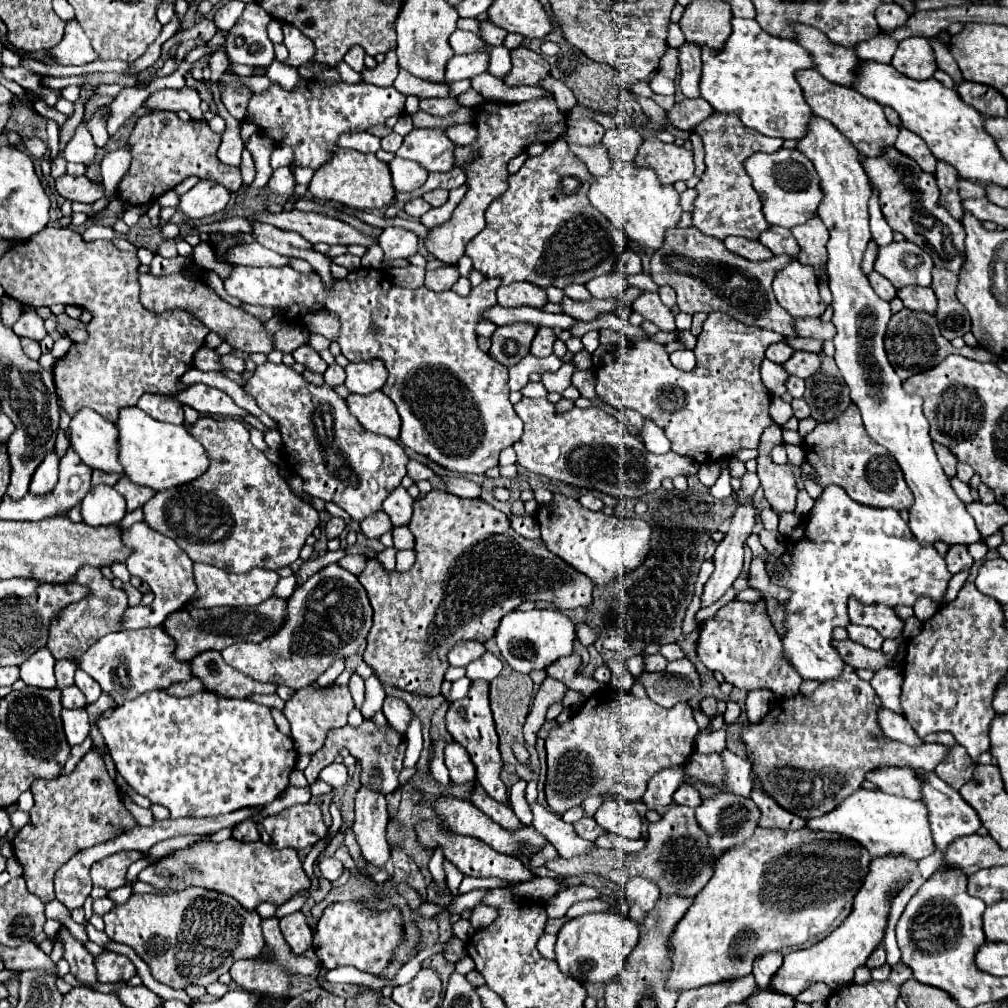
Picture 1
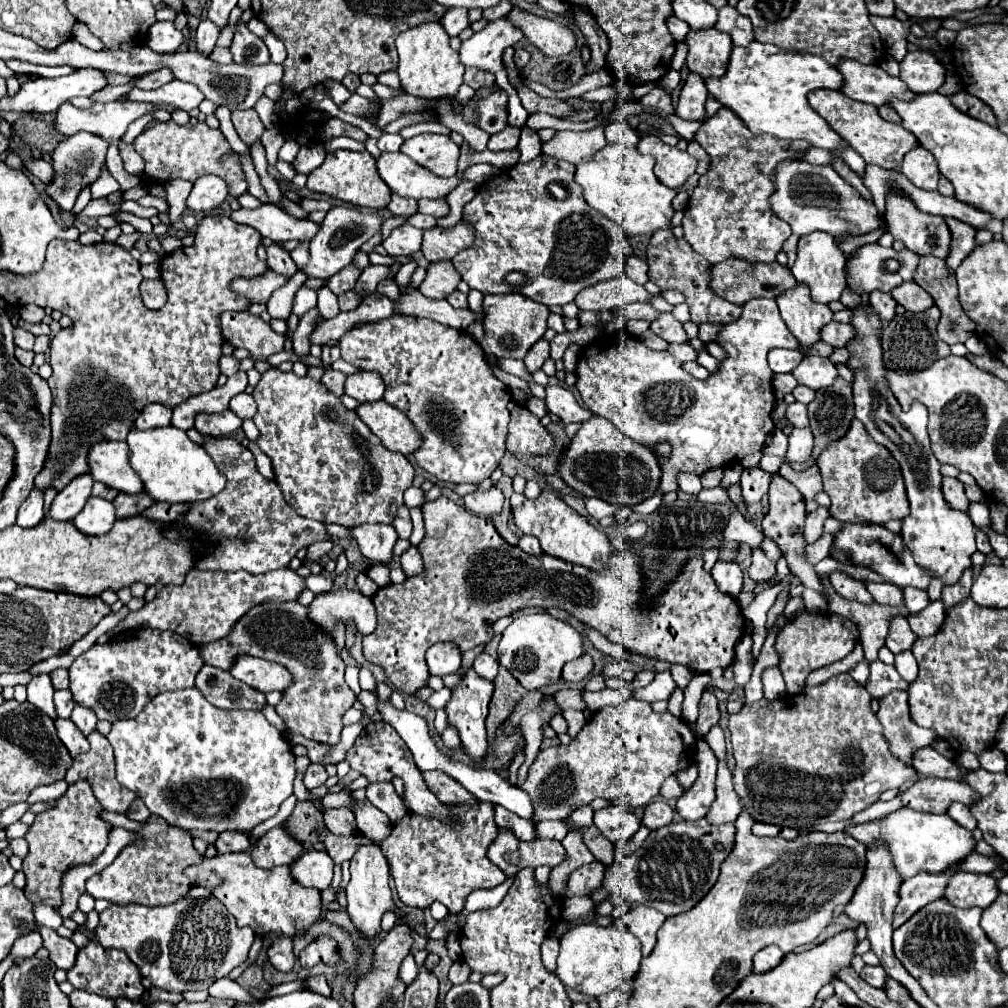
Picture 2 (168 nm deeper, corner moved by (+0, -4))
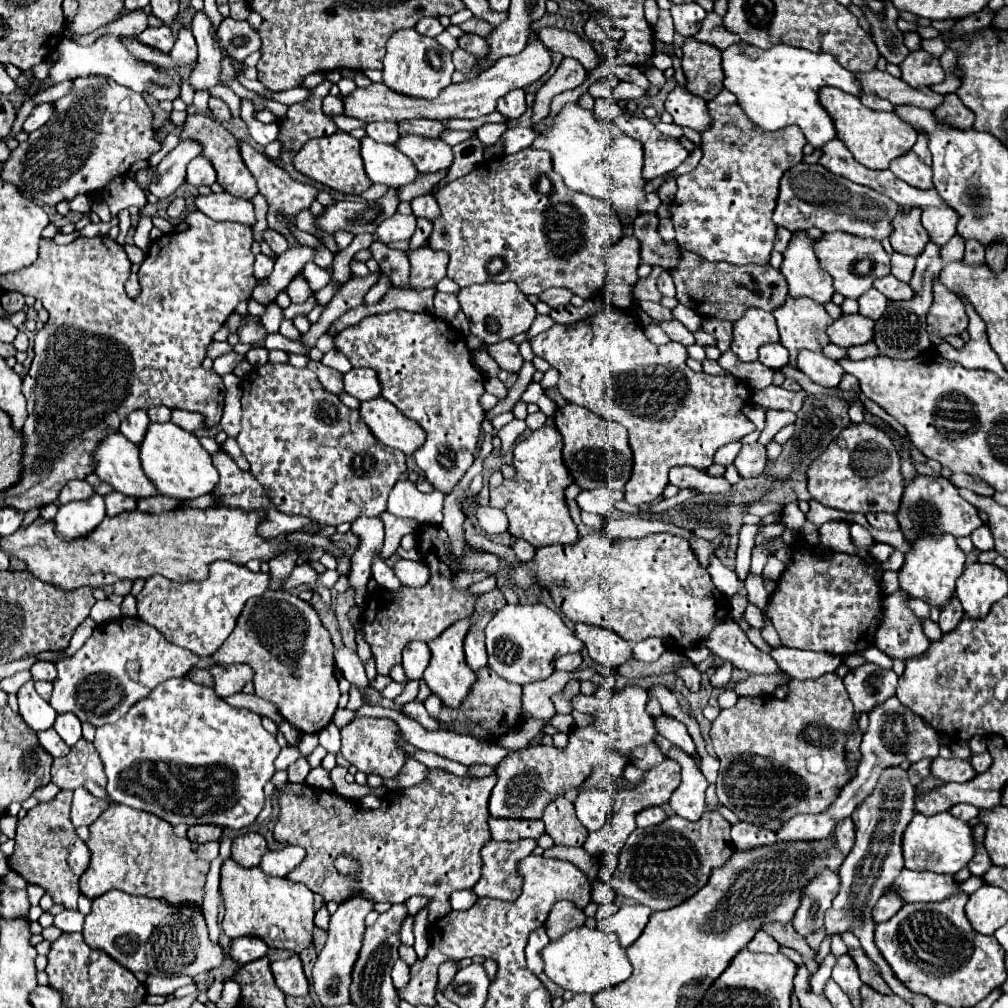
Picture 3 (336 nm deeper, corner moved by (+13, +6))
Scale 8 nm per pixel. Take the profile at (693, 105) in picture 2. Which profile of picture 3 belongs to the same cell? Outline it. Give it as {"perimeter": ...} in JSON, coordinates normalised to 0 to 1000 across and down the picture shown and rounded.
{"perimeter":[[[670,85],[670,89],[662,95],[660,109],[668,115],[672,125],[680,125],[691,131],[699,131],[705,125],[701,101],[684,93],[678,85]]]}

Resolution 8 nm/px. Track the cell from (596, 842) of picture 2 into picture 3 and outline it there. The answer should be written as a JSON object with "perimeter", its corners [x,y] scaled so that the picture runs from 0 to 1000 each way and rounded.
{"perimeter":[[[553,790],[539,806],[541,825],[555,839],[578,839],[582,833],[582,823],[570,810],[570,802],[559,790]]]}

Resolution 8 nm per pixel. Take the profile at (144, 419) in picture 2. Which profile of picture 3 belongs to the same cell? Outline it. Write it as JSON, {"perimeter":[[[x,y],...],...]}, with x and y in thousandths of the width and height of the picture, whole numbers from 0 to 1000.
{"perimeter":[[[134,407],[130,409],[122,421],[120,421],[120,431],[124,435],[128,435],[134,442],[140,440],[140,435],[144,433],[144,427],[148,423],[148,415],[146,415],[146,409],[144,407]]]}

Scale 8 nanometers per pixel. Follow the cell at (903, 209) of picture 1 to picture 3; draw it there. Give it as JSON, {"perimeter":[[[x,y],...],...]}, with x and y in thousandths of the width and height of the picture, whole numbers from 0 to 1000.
{"perimeter":[[[906,206],[900,212],[892,212],[886,218],[886,232],[884,232],[884,244],[888,250],[898,254],[912,254],[918,248],[918,242],[922,240],[922,232],[914,222],[914,208]]]}

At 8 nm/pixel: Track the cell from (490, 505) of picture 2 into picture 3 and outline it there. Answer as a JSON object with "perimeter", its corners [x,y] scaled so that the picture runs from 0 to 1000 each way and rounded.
{"perimeter":[[[473,494],[465,498],[463,502],[463,508],[469,508],[473,512],[473,518],[475,518],[475,524],[483,530],[483,532],[493,532],[493,530],[499,530],[503,528],[503,514],[497,506],[493,504],[487,504],[487,502],[473,502]]]}

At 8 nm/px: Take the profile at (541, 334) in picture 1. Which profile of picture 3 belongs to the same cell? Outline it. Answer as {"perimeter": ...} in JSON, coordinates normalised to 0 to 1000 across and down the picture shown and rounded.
{"perimeter":[[[507,337],[493,339],[493,341],[485,341],[483,343],[483,349],[493,359],[493,363],[497,367],[503,367],[503,369],[513,371],[517,367],[517,363],[519,363],[519,355],[515,351],[515,343],[509,341]]]}

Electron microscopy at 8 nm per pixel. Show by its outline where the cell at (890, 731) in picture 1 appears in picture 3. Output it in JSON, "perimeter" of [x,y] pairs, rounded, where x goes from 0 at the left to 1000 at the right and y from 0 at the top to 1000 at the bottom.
{"perimeter":[[[930,750],[924,758],[924,768],[936,776],[961,776],[969,770],[961,754],[949,754],[949,752],[934,752]]]}

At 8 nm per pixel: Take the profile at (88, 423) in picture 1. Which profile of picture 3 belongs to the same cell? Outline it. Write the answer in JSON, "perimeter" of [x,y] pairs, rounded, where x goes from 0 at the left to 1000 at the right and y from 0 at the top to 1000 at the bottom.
{"perimeter":[[[110,431],[96,442],[94,460],[94,470],[124,492],[138,496],[158,490],[140,464],[138,444],[122,431]]]}

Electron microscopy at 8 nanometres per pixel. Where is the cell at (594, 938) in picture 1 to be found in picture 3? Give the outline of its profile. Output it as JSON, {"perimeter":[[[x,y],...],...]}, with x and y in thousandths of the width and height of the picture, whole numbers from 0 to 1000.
{"perimeter":[[[582,919],[564,923],[553,935],[543,937],[539,940],[539,952],[541,952],[541,966],[545,968],[545,972],[549,972],[553,978],[568,986],[576,984],[594,986],[596,982],[606,980],[626,968],[626,956],[622,952],[620,942],[612,935],[612,929],[598,927],[592,921],[586,923]]]}

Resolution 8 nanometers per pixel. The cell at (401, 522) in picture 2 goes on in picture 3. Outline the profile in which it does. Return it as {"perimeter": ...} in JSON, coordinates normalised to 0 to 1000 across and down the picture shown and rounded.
{"perimeter":[[[380,508],[376,514],[382,520],[382,536],[380,536],[380,544],[378,544],[378,554],[382,556],[394,548],[396,538],[402,530],[410,530],[416,524],[416,518],[406,516],[406,514],[396,514],[386,508]]]}

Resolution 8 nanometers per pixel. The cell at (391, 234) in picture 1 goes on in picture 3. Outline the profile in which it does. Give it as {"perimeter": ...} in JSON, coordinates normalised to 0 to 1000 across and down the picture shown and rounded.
{"perimeter":[[[390,212],[388,216],[380,218],[374,224],[374,234],[378,240],[388,242],[394,238],[406,238],[412,230],[412,216],[410,214],[400,214],[400,212]]]}

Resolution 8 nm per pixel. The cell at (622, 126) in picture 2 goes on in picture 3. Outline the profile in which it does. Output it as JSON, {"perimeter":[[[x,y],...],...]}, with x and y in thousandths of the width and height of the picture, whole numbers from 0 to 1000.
{"perimeter":[[[606,95],[602,97],[592,97],[590,99],[590,111],[594,117],[602,117],[602,119],[610,119],[618,109],[614,107],[614,101]]]}

